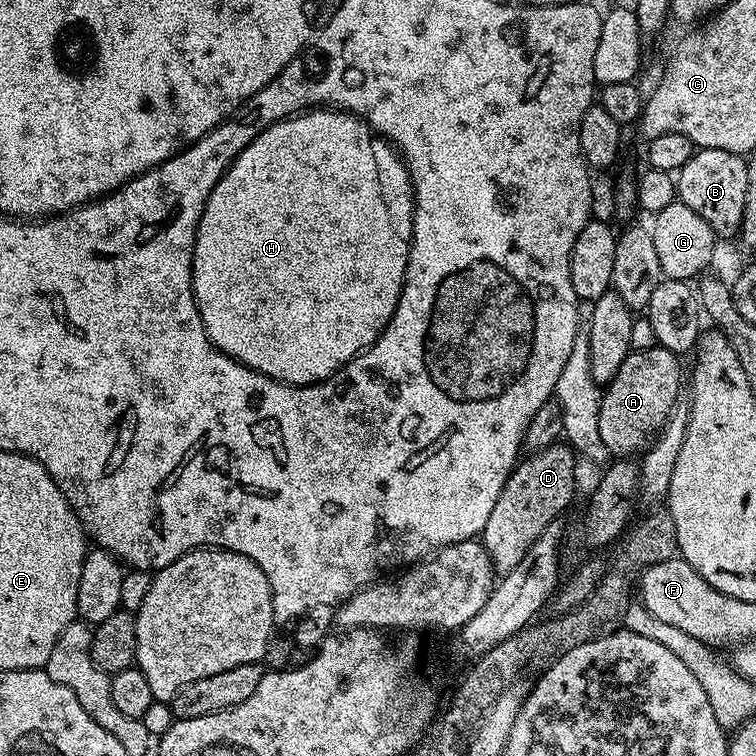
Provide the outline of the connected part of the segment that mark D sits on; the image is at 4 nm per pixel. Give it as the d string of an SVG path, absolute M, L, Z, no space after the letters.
M557 442L531 453L528 458L521 459L510 474L482 533L482 543L488 557L492 559L492 567L500 574L515 571L537 538L551 524L557 523L560 517L556 516L563 514L564 507L571 502L576 492L578 456L567 443Z

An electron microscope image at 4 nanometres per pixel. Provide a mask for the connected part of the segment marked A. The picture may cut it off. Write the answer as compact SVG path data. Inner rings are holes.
M659 346L641 348L628 353L626 362L622 362L618 374L602 392L598 432L601 434L601 442L608 454L616 458L635 457L635 452L639 448L647 449L653 437L668 423L674 412L672 407L680 396L680 360L681 357L677 353Z

